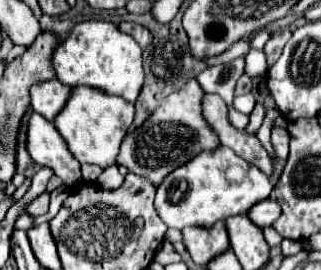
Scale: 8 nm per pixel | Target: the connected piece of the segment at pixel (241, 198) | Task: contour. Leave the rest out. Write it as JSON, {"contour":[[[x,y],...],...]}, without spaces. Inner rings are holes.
{"contour":[[[217,146],[215,150],[199,152],[181,168],[165,176],[157,188],[155,210],[169,228],[181,230],[185,226],[213,226],[217,220],[245,214],[253,204],[269,198],[271,190],[271,180],[257,166],[245,162],[233,150]],[[231,168],[241,168],[243,178],[235,176],[235,172],[229,172]]]}

